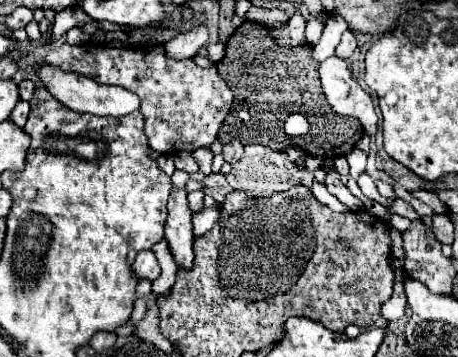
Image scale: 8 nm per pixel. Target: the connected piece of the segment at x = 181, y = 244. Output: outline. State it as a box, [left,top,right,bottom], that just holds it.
[166,171,192,269]

